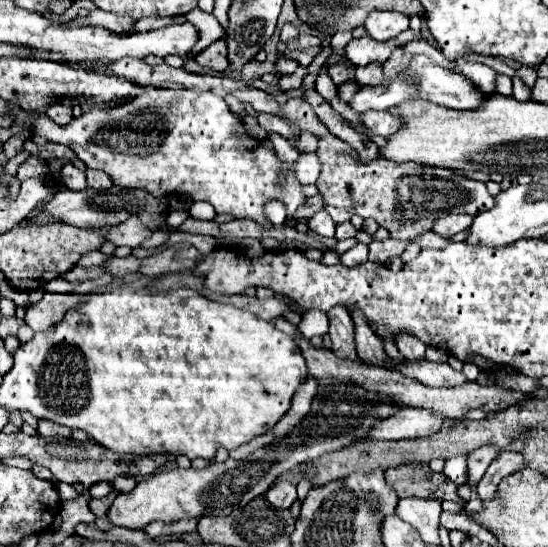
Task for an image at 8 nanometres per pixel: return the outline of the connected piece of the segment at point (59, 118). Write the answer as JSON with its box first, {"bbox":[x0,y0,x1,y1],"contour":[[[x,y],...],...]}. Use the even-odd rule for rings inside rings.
{"bbox":[45,104,73,124],"contour":[[[53,104],[47,108],[45,112],[53,122],[57,124],[69,124],[73,120],[73,112],[71,112],[71,106],[65,106],[65,104]]]}

